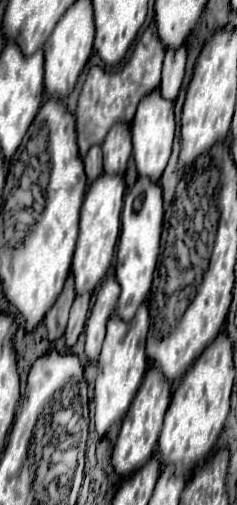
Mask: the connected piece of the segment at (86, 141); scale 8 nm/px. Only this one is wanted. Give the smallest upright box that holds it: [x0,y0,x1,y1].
[76,26,162,156]

